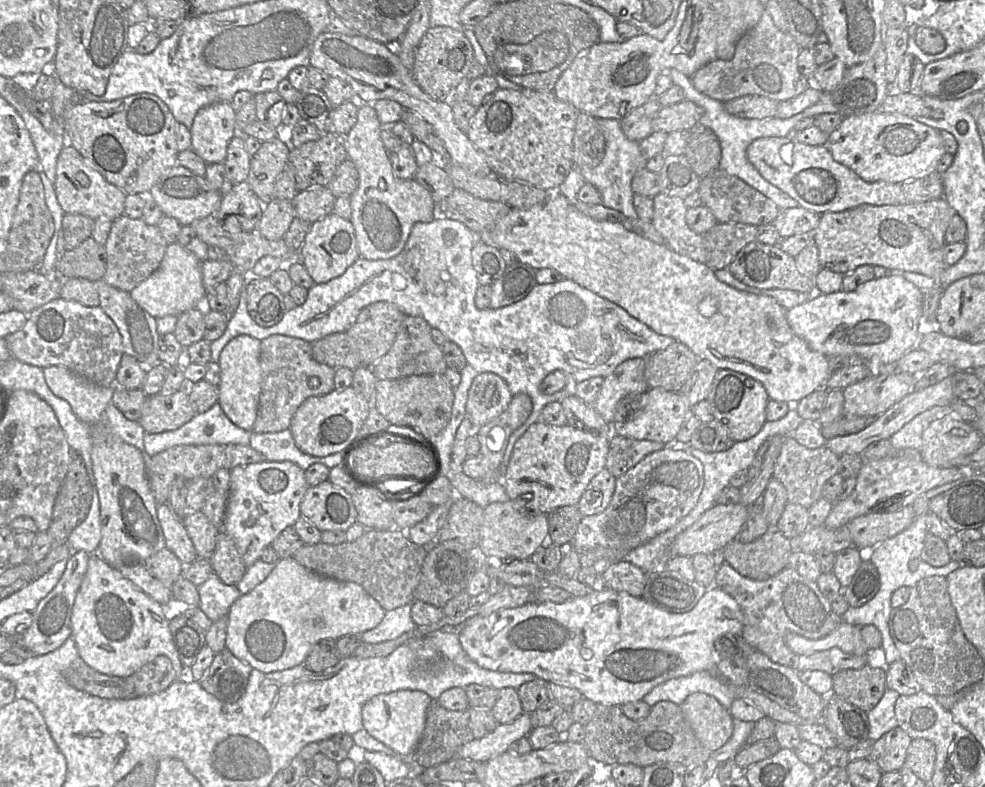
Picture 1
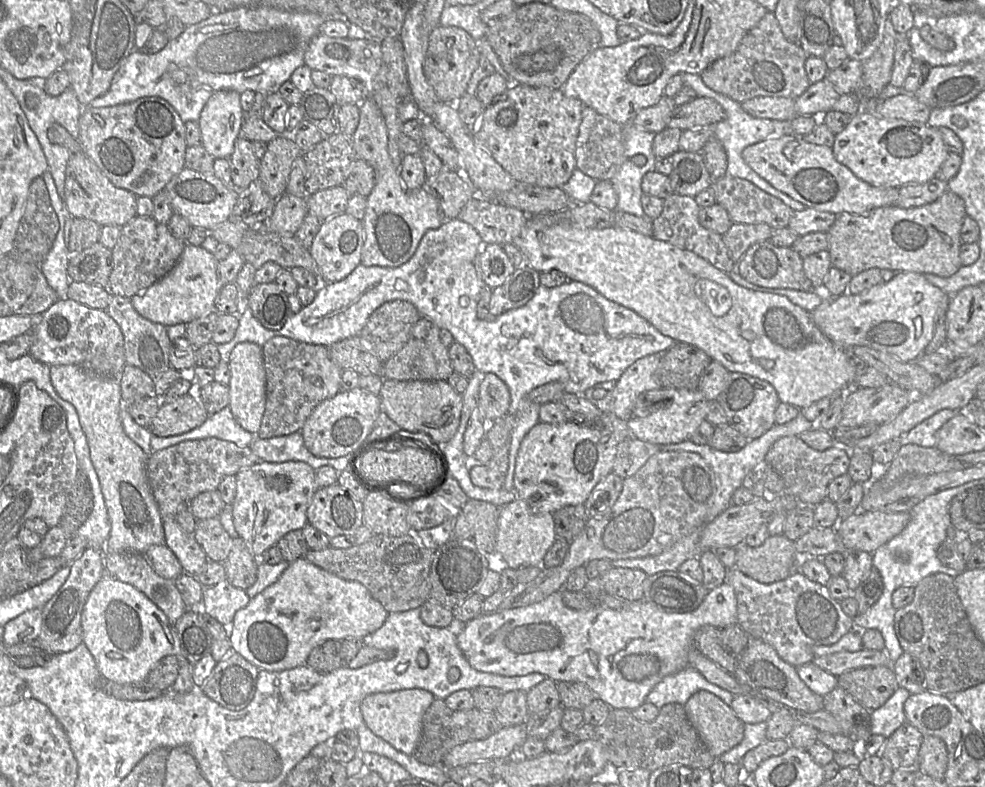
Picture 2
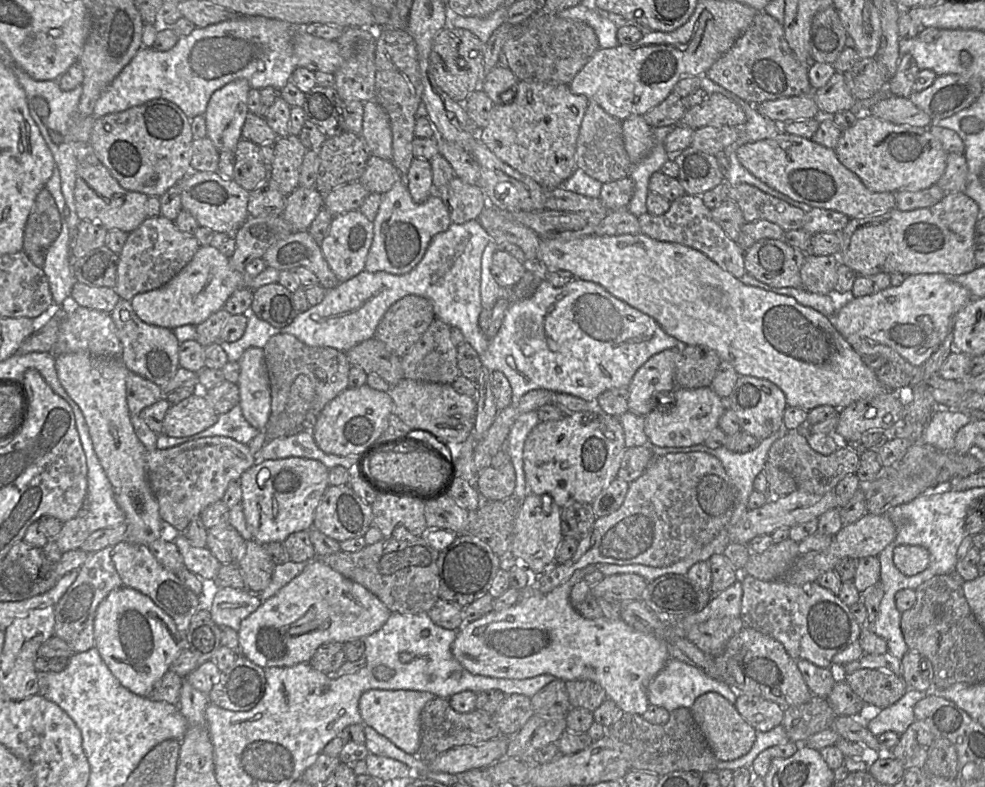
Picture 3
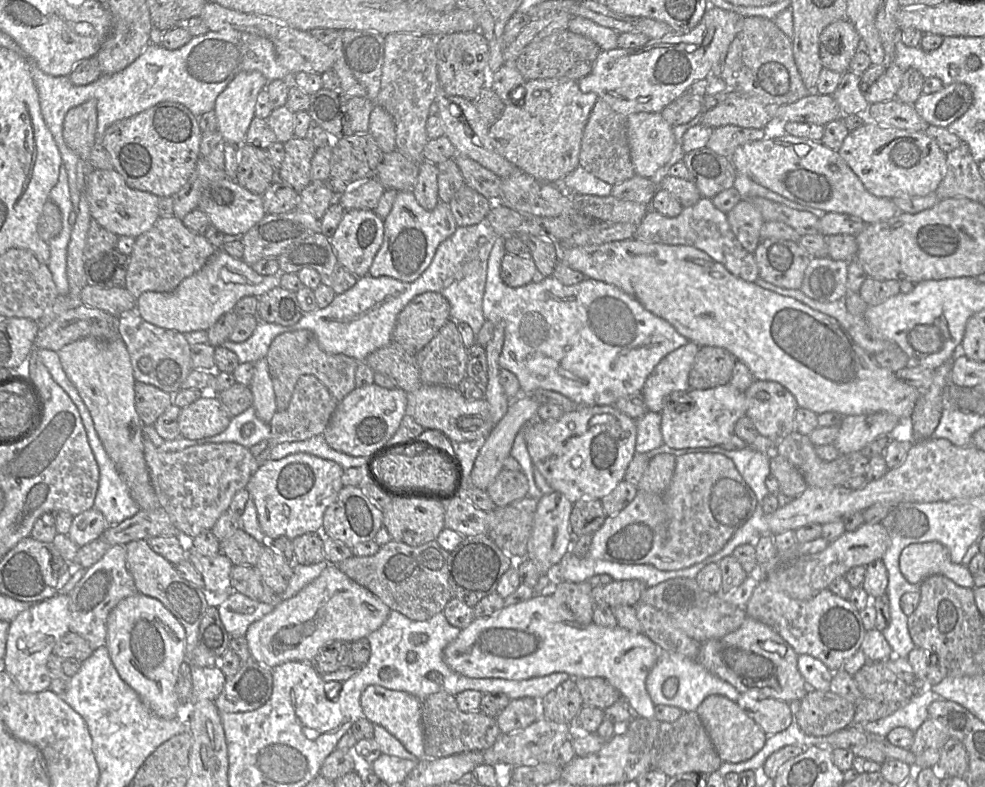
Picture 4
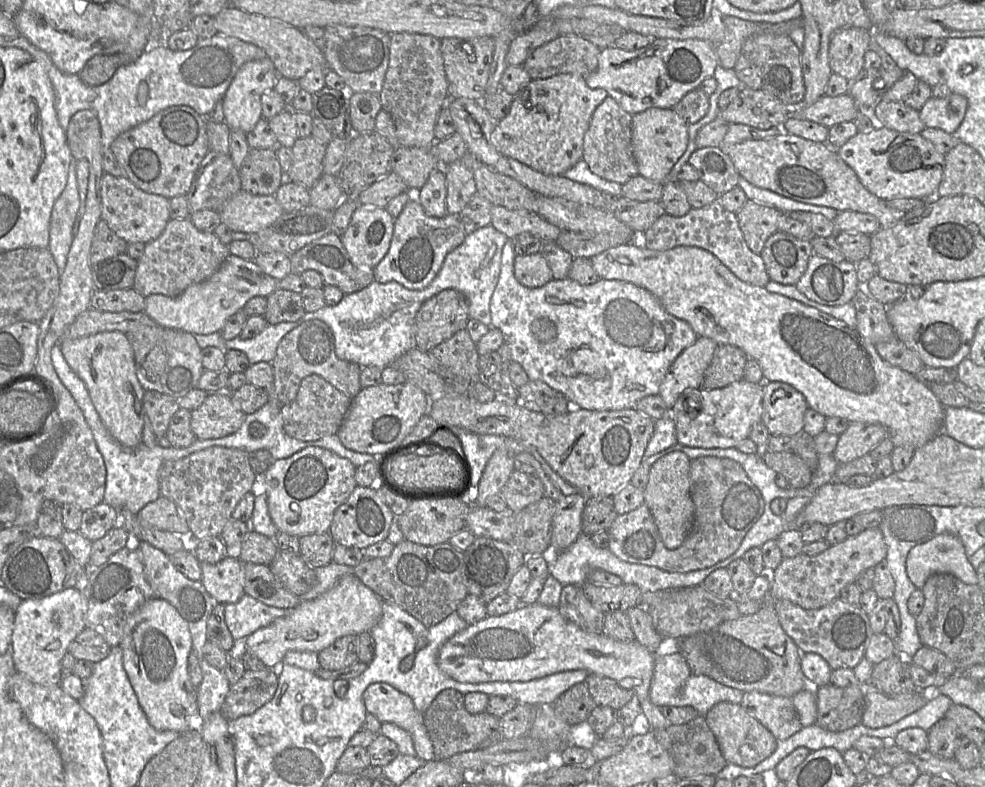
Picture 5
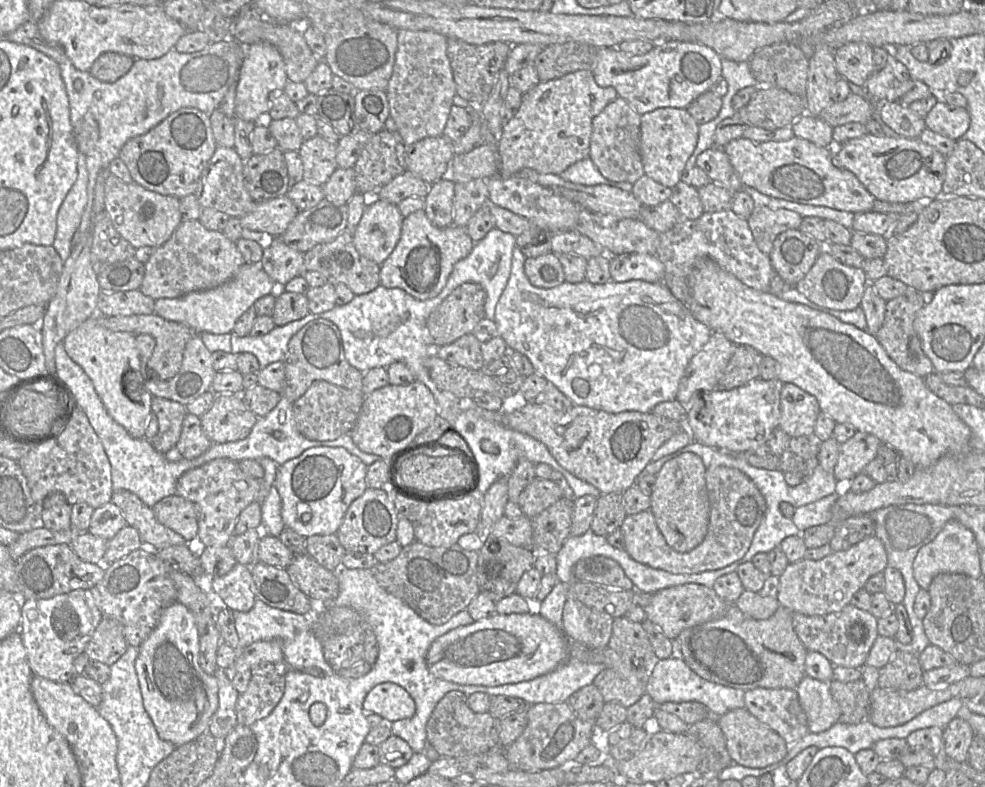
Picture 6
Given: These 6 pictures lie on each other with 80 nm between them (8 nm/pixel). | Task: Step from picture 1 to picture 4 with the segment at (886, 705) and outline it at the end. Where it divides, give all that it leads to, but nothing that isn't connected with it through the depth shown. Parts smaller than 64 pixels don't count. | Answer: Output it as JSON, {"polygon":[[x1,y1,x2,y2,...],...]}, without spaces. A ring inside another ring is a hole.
{"polygon":[[918,689,918,693,891,715,857,726,860,726,866,733,881,736,886,736,891,730,897,727,905,727,915,732,929,719,929,705,933,701,940,699,944,698,934,693,931,689]]}

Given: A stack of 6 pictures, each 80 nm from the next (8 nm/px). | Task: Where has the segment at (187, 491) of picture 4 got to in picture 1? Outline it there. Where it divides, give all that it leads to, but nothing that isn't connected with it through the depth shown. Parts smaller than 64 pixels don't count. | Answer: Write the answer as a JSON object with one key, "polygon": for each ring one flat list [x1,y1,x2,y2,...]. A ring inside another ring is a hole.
{"polygon":[[240,444,179,445,162,451,151,457,146,463,146,471,151,490,158,503,166,503,171,484,177,478,186,481,195,478,210,478,217,470,231,470,236,466,264,461,261,453]]}

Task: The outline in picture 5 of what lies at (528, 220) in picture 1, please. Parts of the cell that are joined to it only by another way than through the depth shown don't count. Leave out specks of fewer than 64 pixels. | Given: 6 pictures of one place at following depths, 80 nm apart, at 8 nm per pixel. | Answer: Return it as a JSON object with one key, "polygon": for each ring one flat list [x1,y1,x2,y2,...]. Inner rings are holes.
{"polygon":[[634,241,608,248,592,256,590,261,600,279,630,282,649,291,657,298,669,314,686,321,699,337,708,337,719,345,733,345,742,349,749,359,753,359,758,363,765,382,777,381,791,385,803,394,810,409,819,412,825,417,837,416,849,422,879,423,887,429,888,437,893,441,894,446,906,445,912,446,913,449,924,445,941,432,945,407,932,390,926,384,919,381,915,375,883,360,877,352,876,345,863,337,856,329,851,328,842,320,838,320,829,314,805,305,795,299,772,293,764,287,750,285,740,280,718,258,707,250,695,246,678,246,665,251,655,251,647,249,640,245,639,242]]}

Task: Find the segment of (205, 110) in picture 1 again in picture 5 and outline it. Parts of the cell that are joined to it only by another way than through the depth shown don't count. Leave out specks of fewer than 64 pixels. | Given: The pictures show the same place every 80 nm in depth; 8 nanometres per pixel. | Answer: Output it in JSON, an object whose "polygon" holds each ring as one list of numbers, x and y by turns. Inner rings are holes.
{"polygon":[[266,56,263,59,246,62,240,67,230,86,222,98,224,122,231,130,250,132,262,118,261,96,266,91,273,90,279,75,272,60]]}

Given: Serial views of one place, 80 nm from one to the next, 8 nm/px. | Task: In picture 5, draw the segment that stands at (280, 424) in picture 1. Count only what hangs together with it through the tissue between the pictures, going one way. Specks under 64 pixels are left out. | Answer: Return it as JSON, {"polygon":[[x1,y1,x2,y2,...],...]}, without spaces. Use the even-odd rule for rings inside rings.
{"polygon":[[318,319,304,322,288,332,279,342,271,365,274,372,274,395,282,405,288,404,296,398,301,381,310,375,321,376,351,399,361,390,361,367,338,358,331,328]]}

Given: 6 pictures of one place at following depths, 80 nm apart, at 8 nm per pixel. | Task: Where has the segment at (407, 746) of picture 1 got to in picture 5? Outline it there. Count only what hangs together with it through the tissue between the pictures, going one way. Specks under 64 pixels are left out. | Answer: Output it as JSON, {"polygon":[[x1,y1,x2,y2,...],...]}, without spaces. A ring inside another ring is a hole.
{"polygon":[[376,682,366,688,362,699,366,711,381,723,394,723,411,735,419,758,425,762,435,759,434,749,423,723,423,714,416,710,411,697,390,684]]}

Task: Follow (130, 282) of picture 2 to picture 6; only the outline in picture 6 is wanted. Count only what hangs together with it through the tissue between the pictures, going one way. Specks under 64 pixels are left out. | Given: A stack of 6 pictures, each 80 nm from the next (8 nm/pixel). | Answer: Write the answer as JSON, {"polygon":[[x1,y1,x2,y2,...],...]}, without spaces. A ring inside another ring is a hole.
{"polygon":[[182,220,171,237,155,247,146,261,145,275,140,291,154,300,177,298,189,292,215,288,237,273,245,260,235,242,229,240,222,231,206,229,197,220]]}

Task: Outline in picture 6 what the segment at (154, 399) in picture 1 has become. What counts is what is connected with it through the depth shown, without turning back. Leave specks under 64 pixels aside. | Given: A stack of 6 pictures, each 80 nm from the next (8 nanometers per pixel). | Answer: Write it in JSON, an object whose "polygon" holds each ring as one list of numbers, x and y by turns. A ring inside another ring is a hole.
{"polygon":[[216,394,212,407,200,416,203,431,212,443,245,439,257,419,240,394]]}

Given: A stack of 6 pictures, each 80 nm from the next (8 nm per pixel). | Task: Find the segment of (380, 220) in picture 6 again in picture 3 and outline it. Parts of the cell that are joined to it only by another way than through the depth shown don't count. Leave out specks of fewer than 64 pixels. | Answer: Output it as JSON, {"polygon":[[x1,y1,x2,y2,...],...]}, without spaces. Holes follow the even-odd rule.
{"polygon":[[354,210,333,216,329,232,319,244,330,269,340,282,344,282,365,270,372,240,373,222,359,210]]}

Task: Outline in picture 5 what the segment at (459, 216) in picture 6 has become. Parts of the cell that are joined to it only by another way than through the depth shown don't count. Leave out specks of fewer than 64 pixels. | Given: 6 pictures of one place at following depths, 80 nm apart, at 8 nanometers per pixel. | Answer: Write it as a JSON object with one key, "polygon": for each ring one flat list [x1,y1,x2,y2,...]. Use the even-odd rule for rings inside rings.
{"polygon":[[460,159,442,165,441,168,443,168,447,188,447,212,452,215,459,215,477,192,472,171,468,170]]}

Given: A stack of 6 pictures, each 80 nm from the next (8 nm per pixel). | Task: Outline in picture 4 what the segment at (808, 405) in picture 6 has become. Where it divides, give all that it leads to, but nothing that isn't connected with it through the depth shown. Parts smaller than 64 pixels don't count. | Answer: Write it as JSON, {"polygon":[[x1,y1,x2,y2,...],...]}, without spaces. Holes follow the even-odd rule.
{"polygon":[[754,380,744,394,747,399,746,416,752,421,761,436,782,439,795,431,794,416,798,404,793,394,780,383]]}

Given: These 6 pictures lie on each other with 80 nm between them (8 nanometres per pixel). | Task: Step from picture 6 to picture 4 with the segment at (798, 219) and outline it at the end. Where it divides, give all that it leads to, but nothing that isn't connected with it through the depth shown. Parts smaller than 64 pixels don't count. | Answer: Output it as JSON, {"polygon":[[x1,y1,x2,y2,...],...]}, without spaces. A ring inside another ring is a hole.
{"polygon":[[741,200,726,213,729,225,745,250,754,253,762,241,760,230,765,222,749,200]]}

